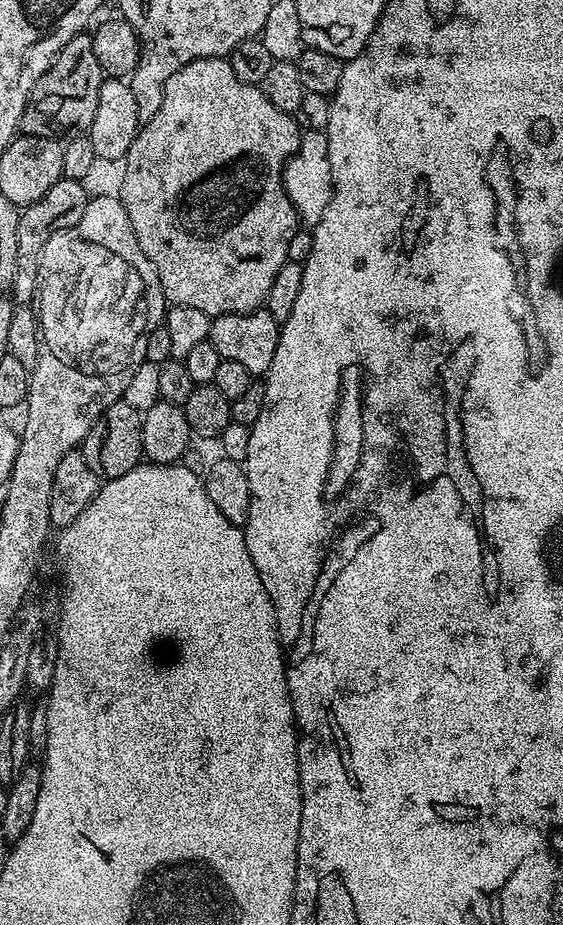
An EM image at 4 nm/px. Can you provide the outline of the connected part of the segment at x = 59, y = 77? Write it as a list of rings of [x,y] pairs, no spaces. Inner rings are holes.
[[[80,33],[63,47],[36,83],[24,109],[19,129],[25,135],[60,136],[62,132],[86,130],[98,106],[98,90],[104,79],[94,55],[91,35]]]

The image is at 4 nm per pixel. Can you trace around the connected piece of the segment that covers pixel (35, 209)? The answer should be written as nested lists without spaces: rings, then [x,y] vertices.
[[[61,178],[38,198],[38,202],[27,205],[20,213],[18,222],[18,274],[14,274],[14,282],[10,289],[10,296],[17,305],[28,306],[37,299],[40,283],[40,259],[42,246],[52,237],[52,233],[60,228],[69,228],[82,218],[82,210],[86,210],[90,199],[90,192],[79,180]]]

